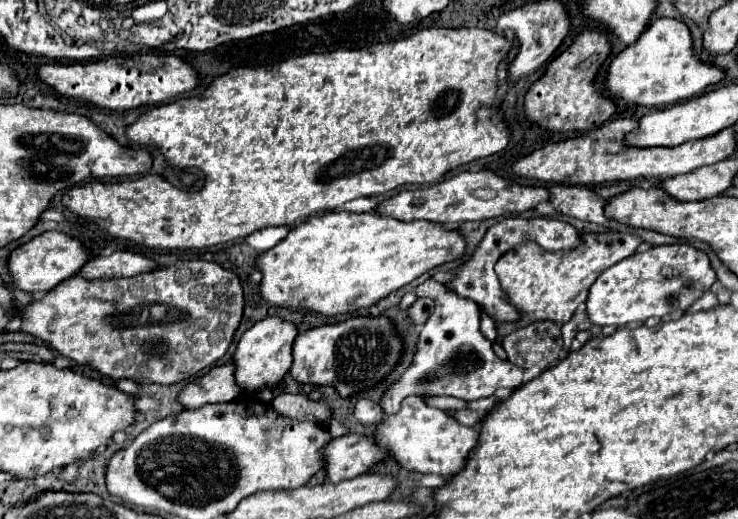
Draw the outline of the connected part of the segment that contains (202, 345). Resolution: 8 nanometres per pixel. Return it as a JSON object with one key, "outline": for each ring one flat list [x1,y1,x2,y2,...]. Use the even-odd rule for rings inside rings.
{"outline":[[184,260,182,264,156,268,154,272,136,274,132,278,84,280,74,276,42,294,40,300,32,300,26,308,14,310,12,316,22,320,22,332,44,340,52,350,78,364,88,364,104,376,114,380,130,378,134,382,176,384,226,354,242,320,242,310,244,292,234,272,224,270,216,262]]}

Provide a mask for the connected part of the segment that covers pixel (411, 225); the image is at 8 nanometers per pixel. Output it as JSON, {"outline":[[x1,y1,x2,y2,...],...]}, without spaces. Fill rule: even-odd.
{"outline":[[330,212,310,218,294,226,288,236,274,248,262,252,256,258,256,268,262,272,260,296,270,306,282,306,290,310,306,310,322,316,352,314,360,308,370,308,390,292,412,282,420,274,450,262,464,252,464,240,456,230,446,230,430,222,400,222,396,218,382,218,376,214,352,214]]}

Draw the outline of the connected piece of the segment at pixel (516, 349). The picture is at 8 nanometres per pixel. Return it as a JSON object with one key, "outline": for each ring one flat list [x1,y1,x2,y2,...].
{"outline":[[552,320,530,324,510,336,504,336,502,348,506,350,508,360,520,368,552,368,562,350,560,328]]}

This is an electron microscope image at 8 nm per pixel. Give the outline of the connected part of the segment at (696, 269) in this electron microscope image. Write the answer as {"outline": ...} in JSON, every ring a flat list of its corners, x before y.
{"outline":[[664,244,646,252,636,252,602,272,590,288,586,312,596,326,636,326,656,316,688,310,716,282,716,274,704,252,688,244]]}

